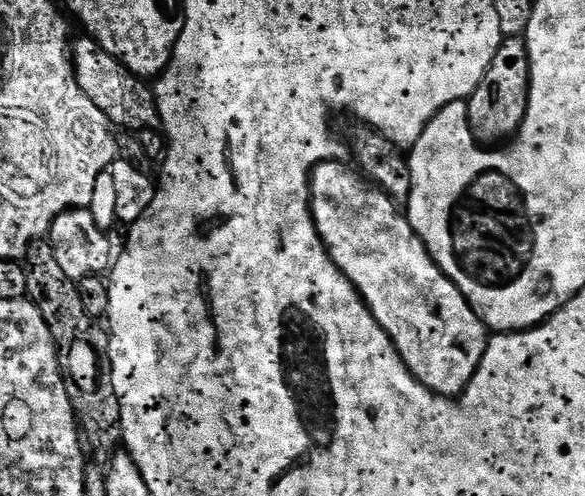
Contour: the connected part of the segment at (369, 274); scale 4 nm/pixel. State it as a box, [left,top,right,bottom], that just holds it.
[309,159,490,399]

